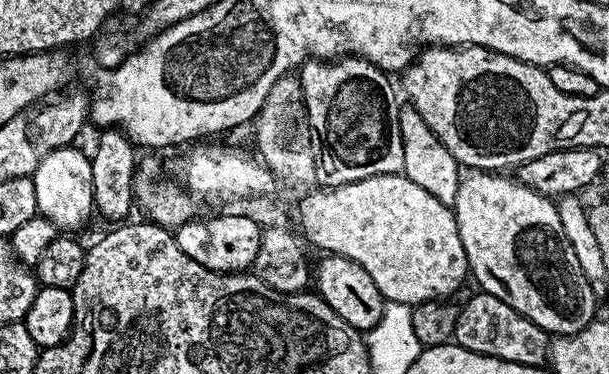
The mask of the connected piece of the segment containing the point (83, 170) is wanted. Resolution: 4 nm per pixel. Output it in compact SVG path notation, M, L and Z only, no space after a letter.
M76 146L59 148L38 166L38 170L31 175L36 195L36 211L45 216L51 224L60 230L76 230L79 224L84 223L88 215L93 215L92 202L92 162L87 155L84 156Z

